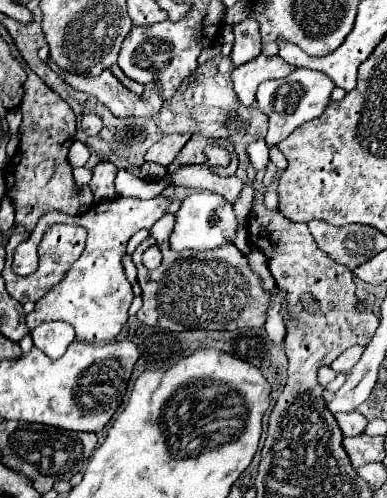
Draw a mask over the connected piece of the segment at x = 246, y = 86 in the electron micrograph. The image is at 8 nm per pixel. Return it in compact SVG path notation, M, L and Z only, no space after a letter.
M259 54L255 60L241 64L233 70L231 80L235 86L235 92L241 100L241 104L253 104L255 102L255 92L257 86L263 80L273 80L273 78L281 78L287 76L289 72L293 72L297 66L285 62L281 56L265 56Z

